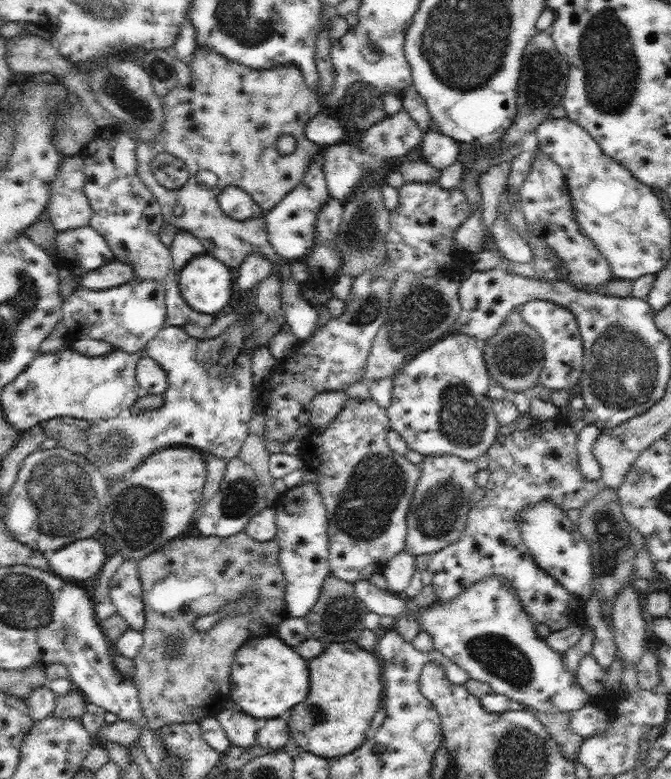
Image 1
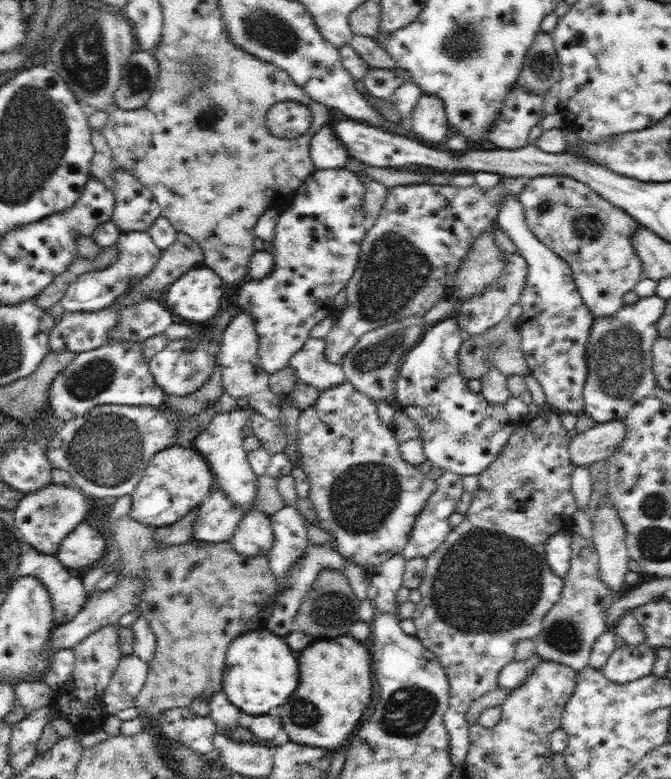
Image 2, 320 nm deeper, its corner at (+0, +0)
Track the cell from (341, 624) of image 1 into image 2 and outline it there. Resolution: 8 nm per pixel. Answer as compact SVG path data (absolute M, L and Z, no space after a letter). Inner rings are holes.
M323 568L302 601L294 622L308 634L310 640L346 635L351 632L352 624L359 620L360 604L345 573Z

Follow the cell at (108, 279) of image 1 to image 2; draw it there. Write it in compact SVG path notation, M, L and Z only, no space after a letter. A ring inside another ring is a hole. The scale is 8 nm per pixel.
M148 231L122 232L117 240L117 247L119 248L119 255L114 264L97 271L92 270L81 274L76 282L68 286L61 298L64 312L80 312L81 310L94 312L111 306L120 293L131 289L151 271L162 251L159 246L154 244Z

